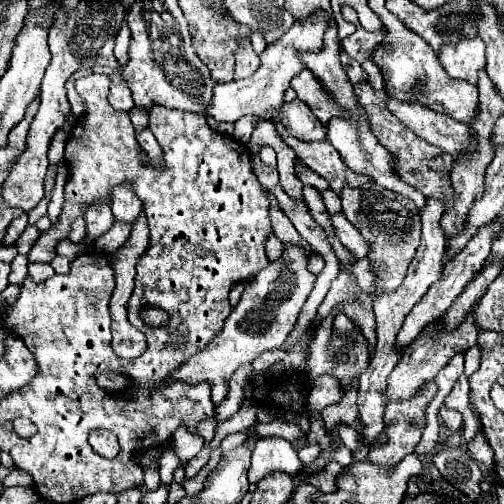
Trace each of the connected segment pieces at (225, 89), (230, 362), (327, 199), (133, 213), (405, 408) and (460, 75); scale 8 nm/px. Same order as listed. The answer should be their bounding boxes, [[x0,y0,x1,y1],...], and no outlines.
[[206,13,328,123],[174,245,316,406],[322,189,342,215],[110,185,142,225],[368,381,438,467],[440,37,486,85]]

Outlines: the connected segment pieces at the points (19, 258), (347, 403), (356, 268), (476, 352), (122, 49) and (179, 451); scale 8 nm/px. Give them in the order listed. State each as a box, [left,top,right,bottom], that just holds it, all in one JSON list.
[[10,255,28,285],[322,379,358,429],[350,257,377,296],[466,345,482,377],[114,25,130,65],[172,426,204,462]]

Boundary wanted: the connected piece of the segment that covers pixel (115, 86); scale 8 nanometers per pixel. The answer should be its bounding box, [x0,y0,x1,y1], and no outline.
[110,73,134,111]

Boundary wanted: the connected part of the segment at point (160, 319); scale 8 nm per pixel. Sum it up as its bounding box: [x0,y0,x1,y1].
[142,307,166,325]

